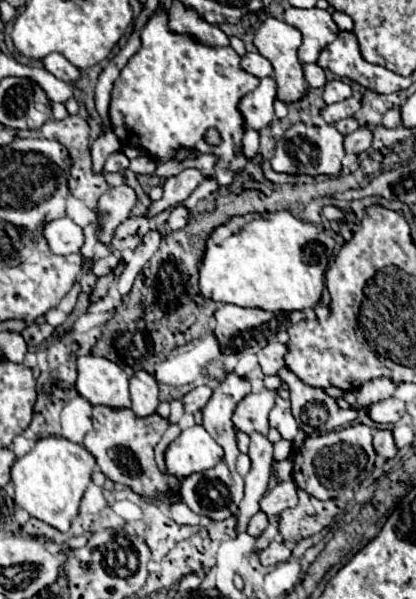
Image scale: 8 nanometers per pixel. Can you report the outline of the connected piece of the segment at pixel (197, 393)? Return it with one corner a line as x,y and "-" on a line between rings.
202,385
202,387
192,389
190,393
186,393
182,397
182,403
184,403
186,413
192,413
194,415
196,411
202,411
204,405
210,401
210,397
212,397
212,389
208,385

